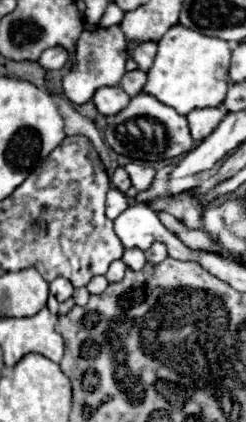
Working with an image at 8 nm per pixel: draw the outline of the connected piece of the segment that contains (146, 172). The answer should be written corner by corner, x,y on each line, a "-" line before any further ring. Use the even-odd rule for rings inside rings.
127,164
125,166
133,186
137,188
137,192
143,192
147,190
151,184
153,184
153,178
155,178
155,170
151,166
143,166
143,164

